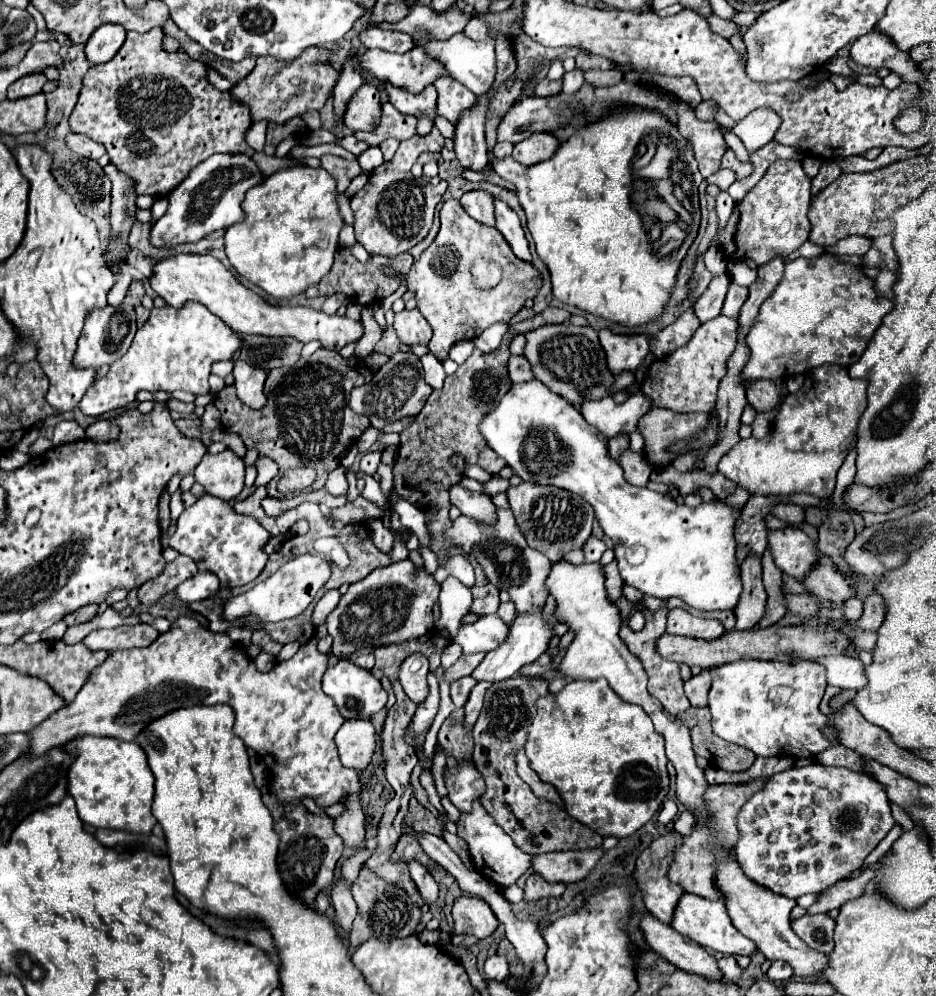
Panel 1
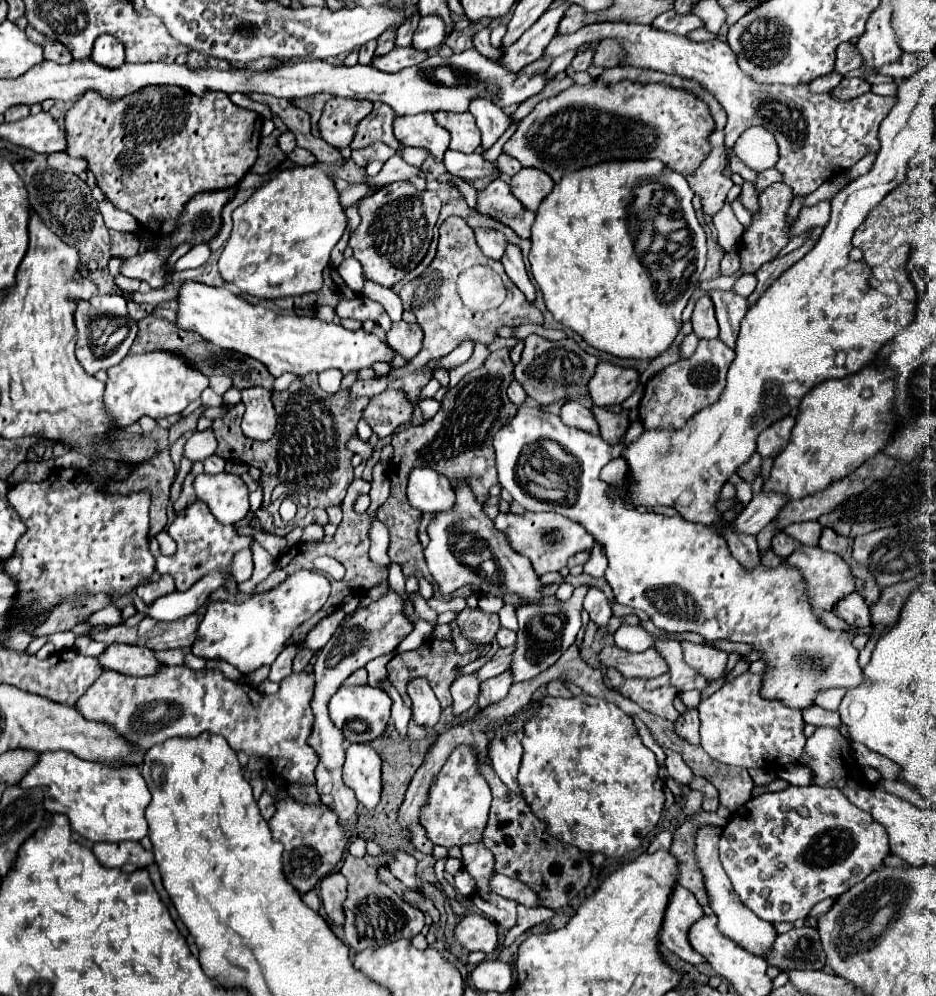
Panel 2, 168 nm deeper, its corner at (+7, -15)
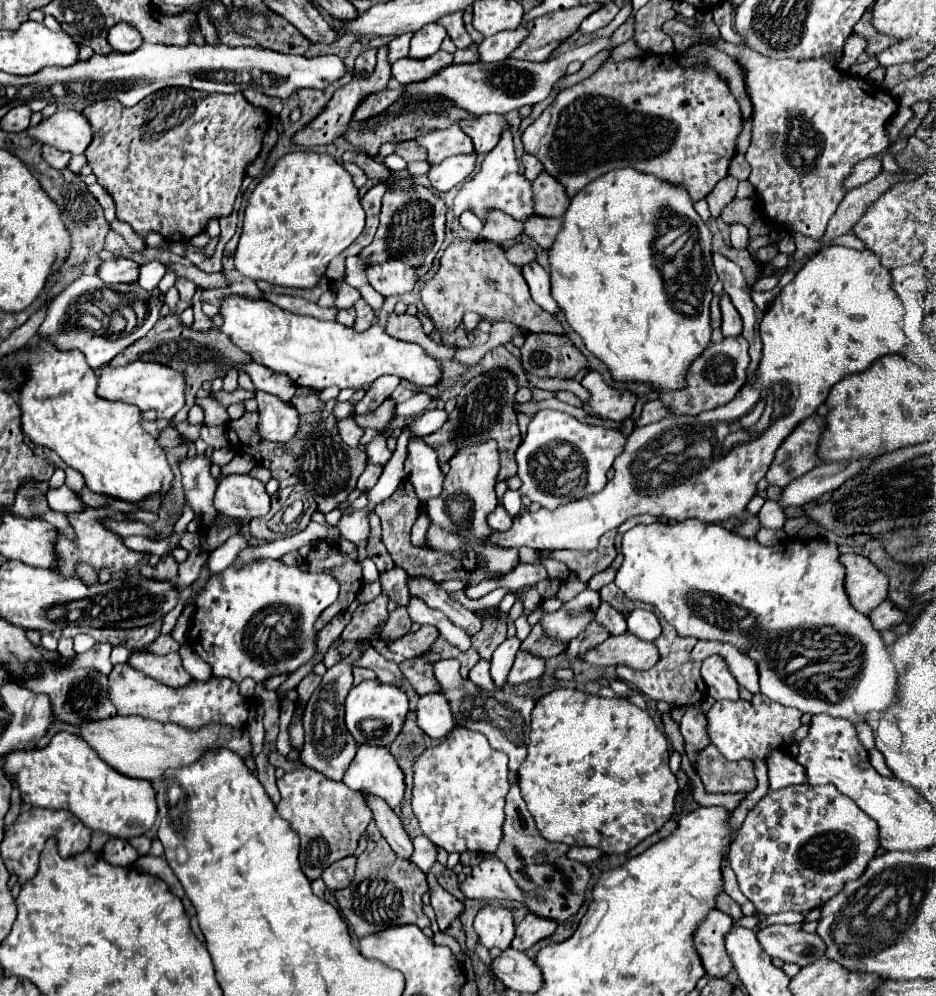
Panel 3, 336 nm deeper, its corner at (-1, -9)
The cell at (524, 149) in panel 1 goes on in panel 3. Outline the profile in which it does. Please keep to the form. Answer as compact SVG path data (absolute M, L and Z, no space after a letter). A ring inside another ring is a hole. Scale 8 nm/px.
M543 171L535 181L531 181L531 191L535 213L543 217L559 217L569 203L565 187L547 171Z

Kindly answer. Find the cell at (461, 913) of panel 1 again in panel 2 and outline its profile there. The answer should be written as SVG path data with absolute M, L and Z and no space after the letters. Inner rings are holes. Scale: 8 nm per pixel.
M481 913L465 915L455 929L455 937L465 949L483 953L493 953L499 941L495 921L483 917Z

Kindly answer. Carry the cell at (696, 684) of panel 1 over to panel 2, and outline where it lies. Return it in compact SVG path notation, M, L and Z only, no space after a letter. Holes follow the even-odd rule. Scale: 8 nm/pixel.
M689 709L685 715L681 715L675 721L675 733L681 739L689 741L691 745L699 743L699 715L697 715L697 709Z

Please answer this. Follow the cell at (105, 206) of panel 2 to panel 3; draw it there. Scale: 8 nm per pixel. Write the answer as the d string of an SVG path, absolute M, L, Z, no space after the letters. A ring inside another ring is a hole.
M99 183L89 185L89 191L95 193L97 201L99 201L101 207L105 209L105 219L107 219L107 221L113 221L113 219L115 219L115 203L113 203L113 197L111 197Z

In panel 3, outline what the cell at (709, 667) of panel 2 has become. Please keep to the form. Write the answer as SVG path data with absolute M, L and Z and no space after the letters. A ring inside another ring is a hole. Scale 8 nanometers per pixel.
M709 655L707 659L703 659L701 675L707 685L707 693L713 699L739 699L737 681L723 657Z

